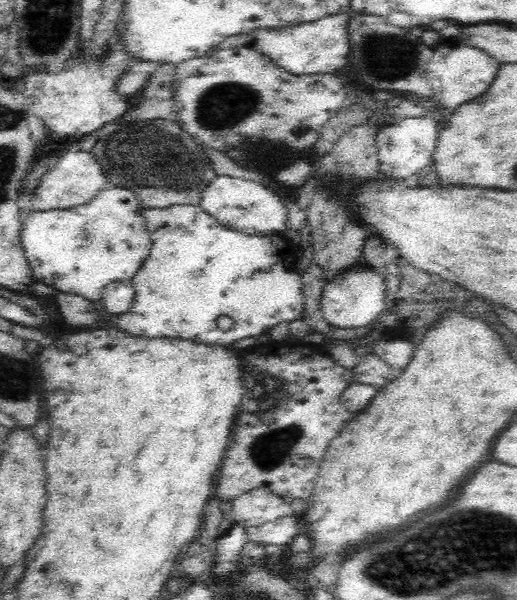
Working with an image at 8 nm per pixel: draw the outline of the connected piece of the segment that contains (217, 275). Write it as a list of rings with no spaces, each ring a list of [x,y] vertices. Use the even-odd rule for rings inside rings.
[[[172,205],[170,208],[163,209],[141,207],[137,209],[137,213],[141,213],[139,216],[145,219],[143,223],[147,229],[157,227],[157,245],[151,245],[151,253],[148,253],[147,261],[133,277],[135,299],[133,299],[131,309],[127,313],[111,315],[107,319],[113,327],[127,331],[133,337],[147,337],[147,339],[179,337],[179,339],[207,341],[207,343],[235,343],[245,337],[261,335],[265,329],[275,327],[277,323],[291,322],[301,315],[303,309],[302,280],[297,273],[277,267],[277,265],[283,265],[279,259],[285,258],[285,255],[279,251],[289,247],[285,238],[279,237],[280,233],[266,234],[261,237],[261,235],[245,235],[245,233],[231,231],[219,225],[198,205]],[[151,263],[187,263],[187,265],[151,265]],[[223,315],[235,321],[233,327],[227,331],[217,327],[217,319]]]

